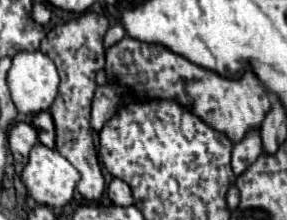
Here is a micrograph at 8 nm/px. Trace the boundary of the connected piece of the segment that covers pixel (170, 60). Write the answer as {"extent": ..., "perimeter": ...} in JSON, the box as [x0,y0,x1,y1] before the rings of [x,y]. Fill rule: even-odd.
{"extent":[91,37,271,143],"perimeter":[[[123,37],[119,43],[107,49],[105,75],[107,83],[97,87],[93,97],[91,127],[95,131],[103,129],[103,125],[125,105],[125,97],[129,95],[133,95],[137,101],[173,99],[181,107],[191,107],[199,119],[227,135],[233,143],[239,143],[249,131],[259,129],[265,115],[271,111],[269,93],[251,71],[247,71],[241,79],[225,79],[215,71],[183,59],[163,45],[141,43],[131,37]]]}

